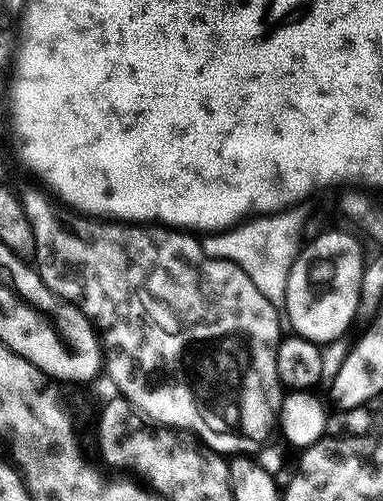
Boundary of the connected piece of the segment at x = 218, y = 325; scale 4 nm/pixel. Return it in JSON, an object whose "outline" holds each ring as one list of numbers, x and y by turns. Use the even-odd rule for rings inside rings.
{"outline":[[28,189,25,193,19,194,26,215,34,227,34,243,36,244,34,268,40,273,42,282,46,283,54,296,58,297,61,302,76,305,92,322,99,334,103,350,102,369,106,377,108,373,109,379,116,384,115,392,125,397,133,409,147,420,154,421,157,425,171,425,174,429,194,433,215,453,221,455,259,454,262,446,271,438,268,436,271,435,272,429,274,433,277,428,280,416,282,386,278,379,276,349,282,340,282,330,278,323,277,309,272,306,270,299,266,299,266,295,262,295,262,291,258,291,258,287,254,287,250,275,246,275,246,271,242,271,242,267,238,267,233,261,223,261,206,255,203,244,199,240,195,241,192,238,195,236,191,232,173,229,159,223,125,223,77,215,75,212,61,208,47,192,36,189]]}

